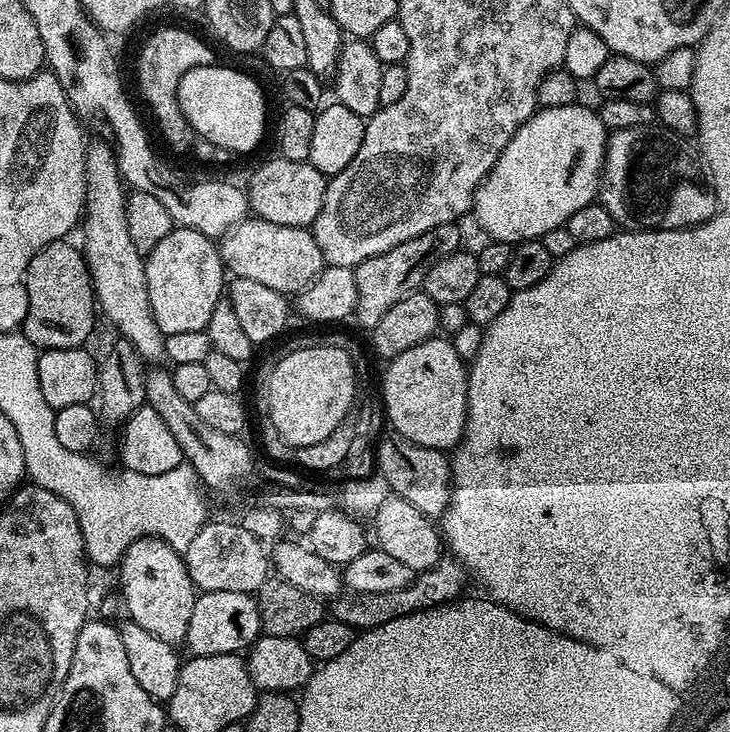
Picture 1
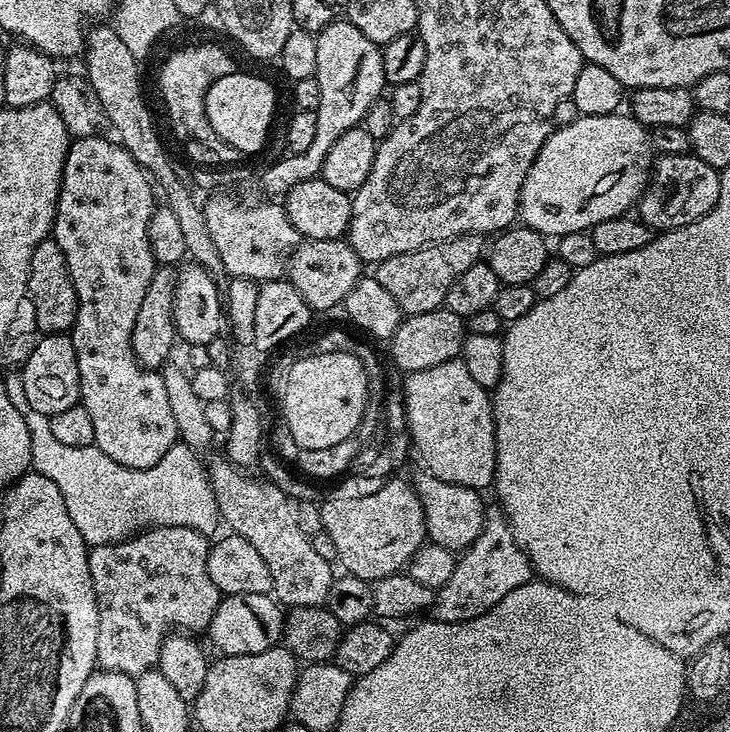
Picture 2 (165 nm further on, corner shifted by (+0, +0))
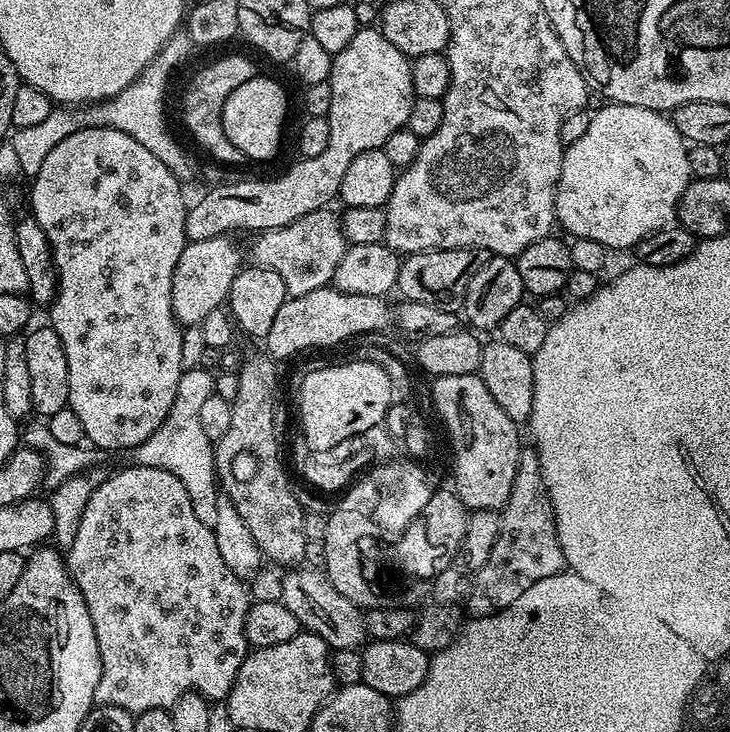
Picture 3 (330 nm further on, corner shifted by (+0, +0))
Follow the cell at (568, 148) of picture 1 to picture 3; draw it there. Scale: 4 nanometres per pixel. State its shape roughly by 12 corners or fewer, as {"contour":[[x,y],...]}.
{"contour":[[605,103],[565,147],[556,224],[632,250],[694,179],[663,112]]}

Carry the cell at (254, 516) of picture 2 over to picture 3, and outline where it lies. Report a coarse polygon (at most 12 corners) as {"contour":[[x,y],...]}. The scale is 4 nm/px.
{"contour":[[323,571],[283,577],[281,601],[332,650],[369,639],[365,613]]}

